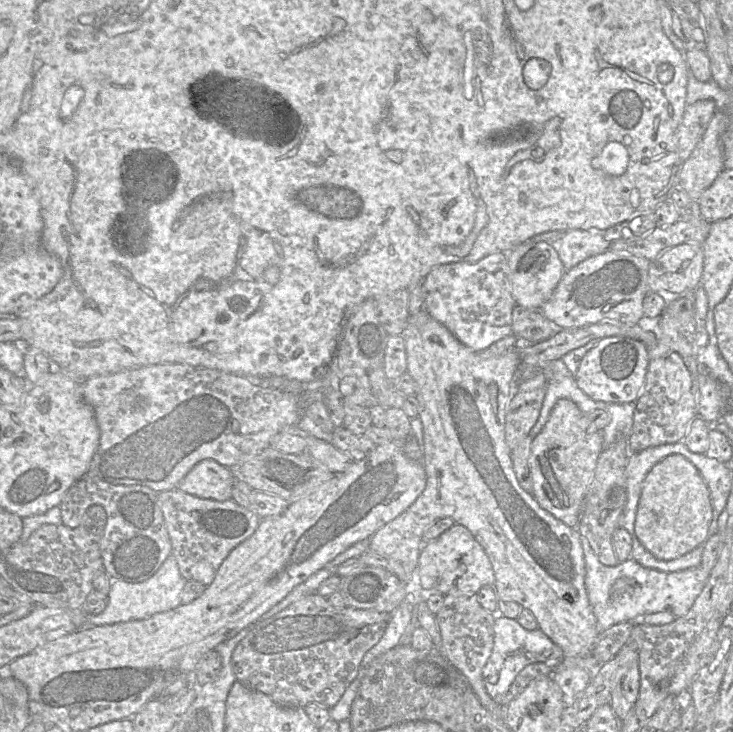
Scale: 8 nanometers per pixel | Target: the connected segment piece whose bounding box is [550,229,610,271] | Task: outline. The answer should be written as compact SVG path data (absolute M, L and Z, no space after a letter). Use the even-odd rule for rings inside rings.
M573 229L564 232L550 245L567 271L587 258L605 252L610 242L604 239L603 232Z

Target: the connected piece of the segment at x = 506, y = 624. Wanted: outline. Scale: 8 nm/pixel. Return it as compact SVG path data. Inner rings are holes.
M498 613L494 614L493 649L482 670L486 692L492 699L507 692L516 676L527 665L531 663L546 663L549 666L557 666L564 658L562 649L539 628L529 631L514 619L506 618Z

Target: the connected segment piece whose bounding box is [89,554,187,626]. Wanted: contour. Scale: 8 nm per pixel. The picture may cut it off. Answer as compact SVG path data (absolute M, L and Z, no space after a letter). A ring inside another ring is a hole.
M171 554L145 581L131 583L119 579L113 580L105 609L99 614L89 615L89 625L100 626L140 620L159 612L172 610L182 604L182 592L186 582L179 571L174 555Z

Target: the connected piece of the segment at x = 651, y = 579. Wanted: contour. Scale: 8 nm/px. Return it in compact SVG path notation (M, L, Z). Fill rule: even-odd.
M580 537L580 543L586 568L585 587L599 633L615 624L633 621L640 615L662 611L670 611L677 618L686 615L710 576L700 566L676 572L657 571L650 565L641 564L636 556L616 566L606 566L598 560L585 537Z

